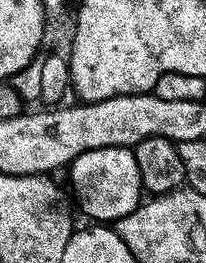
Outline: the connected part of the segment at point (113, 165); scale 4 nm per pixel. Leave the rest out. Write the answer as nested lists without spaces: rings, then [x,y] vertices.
[[[117,144],[114,147],[100,147],[80,154],[72,161],[69,170],[70,180],[79,208],[90,217],[91,221],[103,224],[112,224],[117,220],[129,216],[142,202],[144,191],[141,186],[141,174],[138,171],[138,162],[133,149],[123,148]]]

